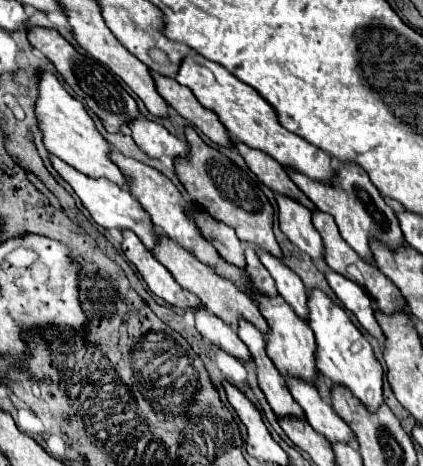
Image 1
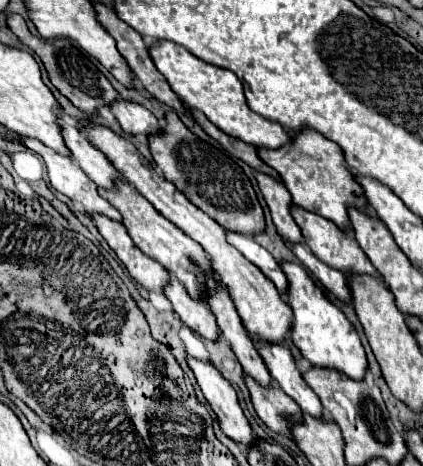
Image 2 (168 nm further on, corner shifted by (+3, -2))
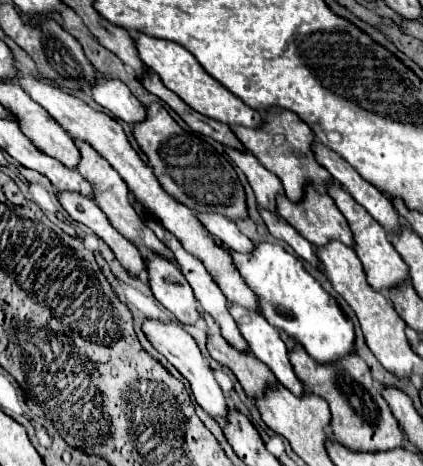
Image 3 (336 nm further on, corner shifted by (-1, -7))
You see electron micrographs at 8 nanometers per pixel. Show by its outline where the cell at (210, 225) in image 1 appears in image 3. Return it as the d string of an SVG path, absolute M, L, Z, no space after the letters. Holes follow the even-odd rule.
M19 72L19 84L21 88L37 102L41 104L73 138L77 140L83 140L87 144L91 144L117 172L119 176L125 180L125 184L129 186L131 194L135 196L135 200L145 208L147 214L155 216L181 244L183 248L201 258L207 272L213 276L213 280L217 282L217 286L221 288L221 292L225 294L225 298L231 302L231 304L237 304L237 306L243 306L247 310L253 310L253 312L259 312L259 298L255 296L255 292L249 288L249 284L243 280L243 276L239 274L235 262L233 262L233 256L231 256L231 250L227 246L221 246L215 236L199 222L199 218L195 216L195 212L191 212L189 208L185 208L181 202L177 202L173 196L169 196L163 186L157 182L157 176L153 172L153 168L149 164L145 164L141 160L141 156L135 152L135 148L129 144L123 128L119 126L117 120L113 120L111 116L103 114L103 112L97 112L93 110L91 106L87 106L83 100L51 86L51 84L43 84L39 80L35 80L31 74L25 74L25 72Z

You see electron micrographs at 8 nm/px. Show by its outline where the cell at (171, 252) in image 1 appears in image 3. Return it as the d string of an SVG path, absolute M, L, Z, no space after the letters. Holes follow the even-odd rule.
M75 140L75 144L77 144L77 148L81 150L81 164L77 166L77 170L79 170L79 174L91 184L93 194L95 194L95 202L97 202L97 206L107 214L107 218L111 220L111 224L113 224L129 242L133 242L145 256L147 256L147 254L159 254L159 256L163 256L163 258L175 262L173 252L169 252L169 248L153 234L153 230L151 230L151 228L147 226L147 222L145 222L145 216L139 214L139 212L133 208L133 204L131 204L131 192L129 192L127 184L123 182L123 178L105 162L105 158L101 158L97 152L93 152L93 148L89 148L89 144L85 144L85 142L81 142L81 140Z

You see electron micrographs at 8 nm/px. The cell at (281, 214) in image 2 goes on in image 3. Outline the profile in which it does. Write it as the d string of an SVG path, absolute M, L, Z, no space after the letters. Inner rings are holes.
M225 148L225 150L233 158L233 162L243 170L243 174L247 176L247 180L257 196L259 206L277 214L275 200L279 194L283 194L281 180L277 176L273 176L269 170L265 170L251 152L241 152L241 150L233 150L233 148L231 150Z

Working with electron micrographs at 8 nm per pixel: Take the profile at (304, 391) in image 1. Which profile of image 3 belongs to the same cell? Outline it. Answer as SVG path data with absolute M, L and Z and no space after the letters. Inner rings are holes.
M229 304L229 308L251 352L271 368L275 378L285 388L289 388L295 396L303 396L305 388L301 380L295 376L293 366L289 364L289 352L283 340L279 338L279 332L259 312L251 312L233 304Z

